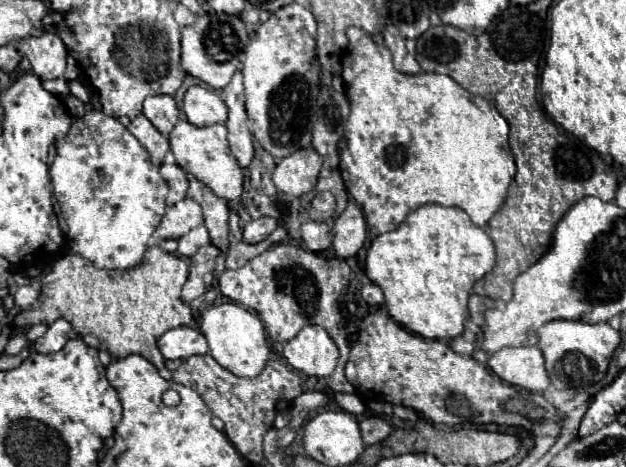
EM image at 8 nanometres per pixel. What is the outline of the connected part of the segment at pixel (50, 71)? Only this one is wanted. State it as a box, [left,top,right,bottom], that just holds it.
[17,32,67,80]

